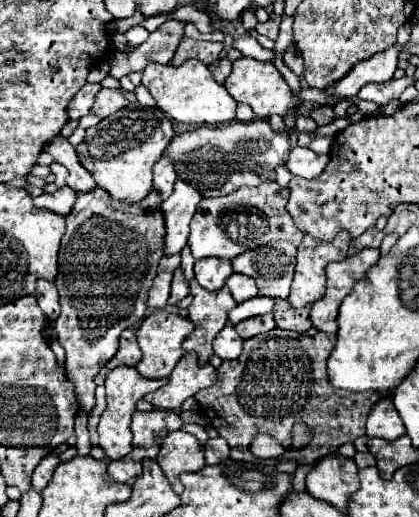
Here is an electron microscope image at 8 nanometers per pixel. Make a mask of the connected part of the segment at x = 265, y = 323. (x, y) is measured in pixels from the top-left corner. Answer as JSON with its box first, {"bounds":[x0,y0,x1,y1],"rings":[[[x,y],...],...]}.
{"bounds":[234,313,276,339],"rings":[[[266,313],[266,315],[258,315],[258,317],[250,317],[250,319],[244,319],[240,321],[238,325],[234,325],[236,333],[242,337],[242,339],[250,339],[254,335],[260,335],[260,333],[268,333],[276,327],[274,323],[274,317],[272,313]]]}

